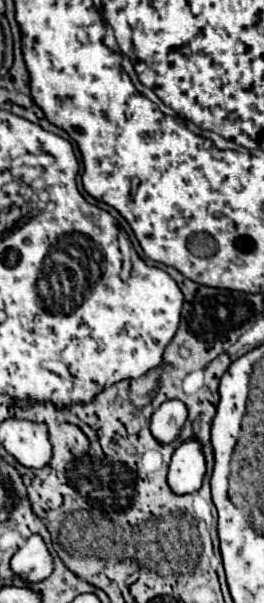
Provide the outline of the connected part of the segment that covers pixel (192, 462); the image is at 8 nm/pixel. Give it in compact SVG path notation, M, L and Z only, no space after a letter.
M200 439L184 441L172 455L168 485L174 493L194 493L202 485L202 477L206 473L206 459L202 451Z

